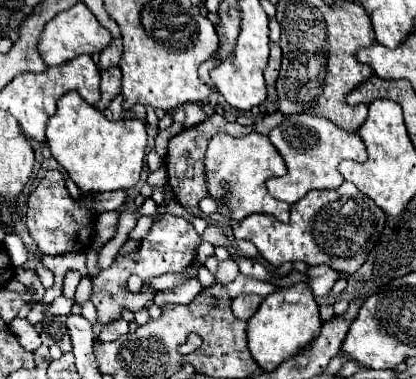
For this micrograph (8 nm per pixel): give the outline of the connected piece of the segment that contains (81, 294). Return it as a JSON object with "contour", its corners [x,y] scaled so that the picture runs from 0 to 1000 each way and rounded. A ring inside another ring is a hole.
{"contour":[[[200,731],[195,736],[195,747],[190,747],[190,757],[185,757],[178,792],[188,802],[200,802],[204,794],[216,789],[221,773],[221,731]]]}

